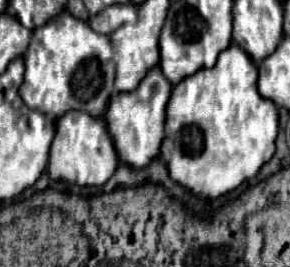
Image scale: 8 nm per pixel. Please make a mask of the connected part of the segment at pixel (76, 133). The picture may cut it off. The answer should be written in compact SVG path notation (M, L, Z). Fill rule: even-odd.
M65 112L65 116L57 120L57 134L51 144L47 166L51 178L79 186L103 186L113 176L117 164L117 152L103 118L95 118L89 112Z

